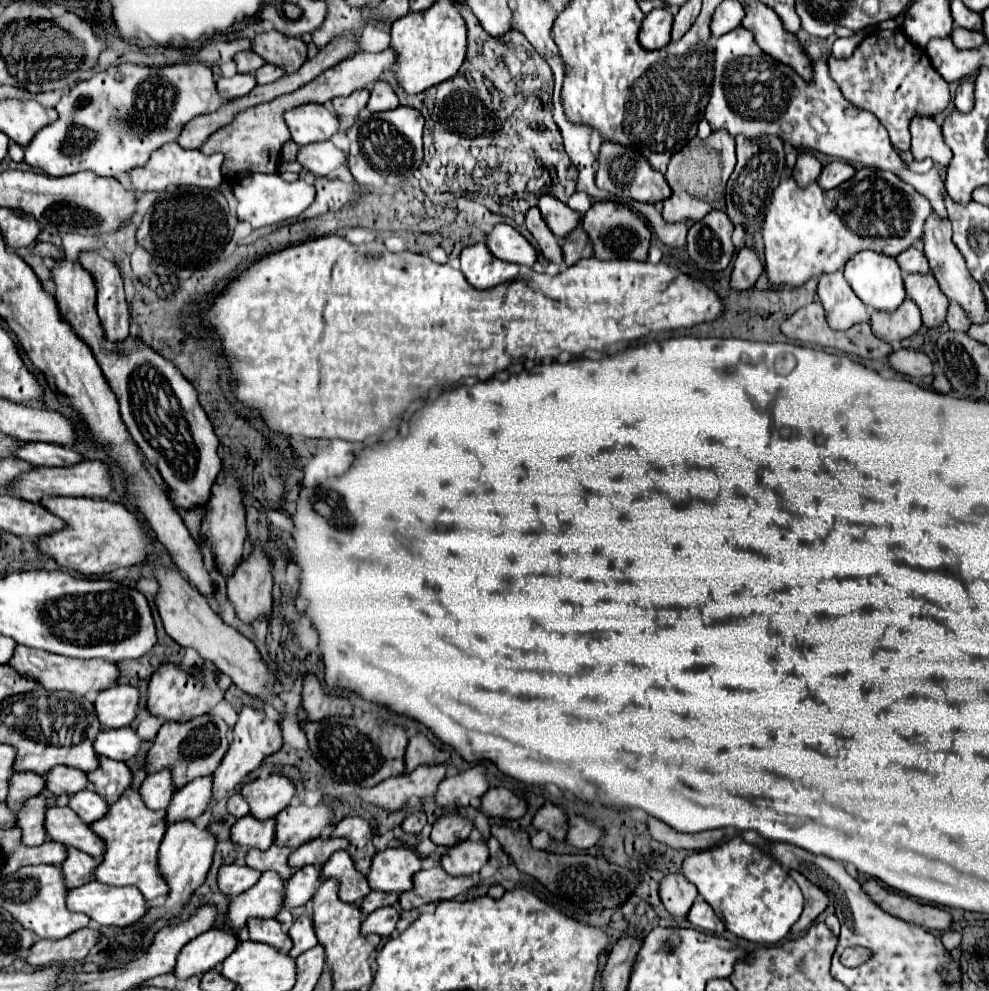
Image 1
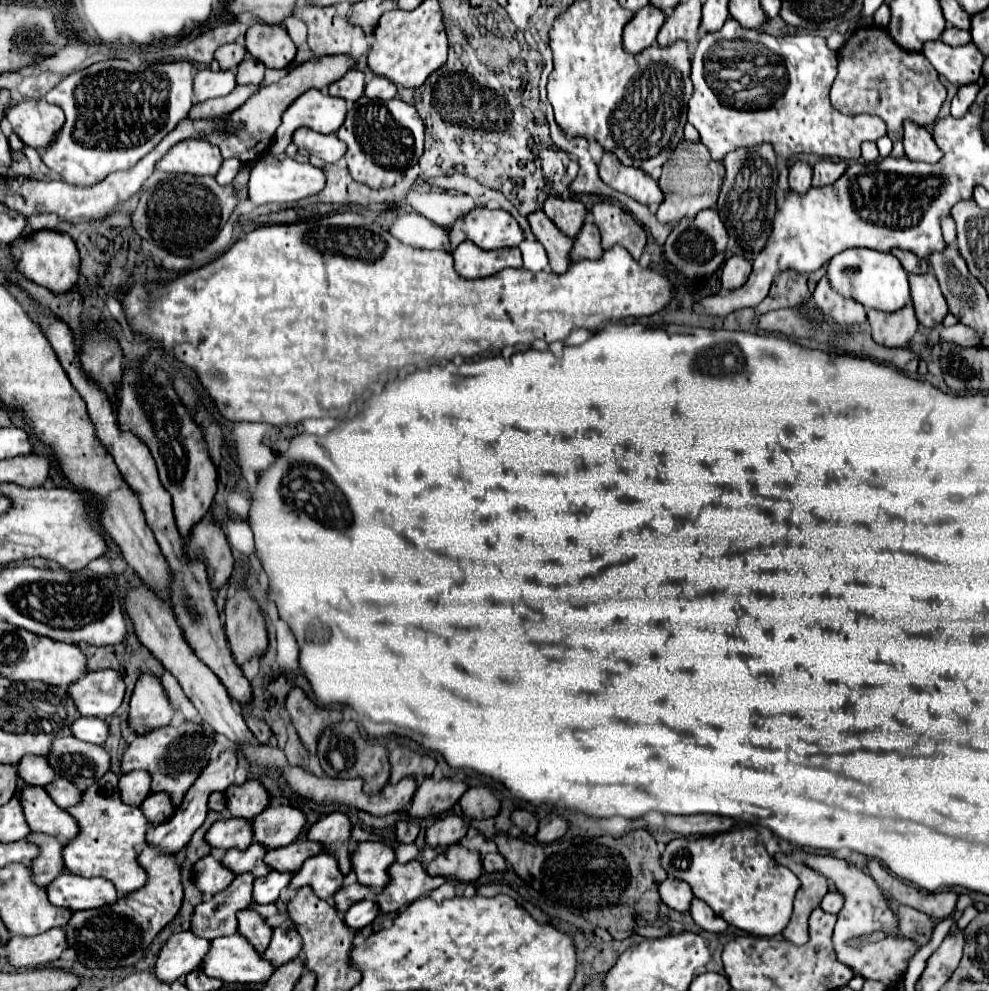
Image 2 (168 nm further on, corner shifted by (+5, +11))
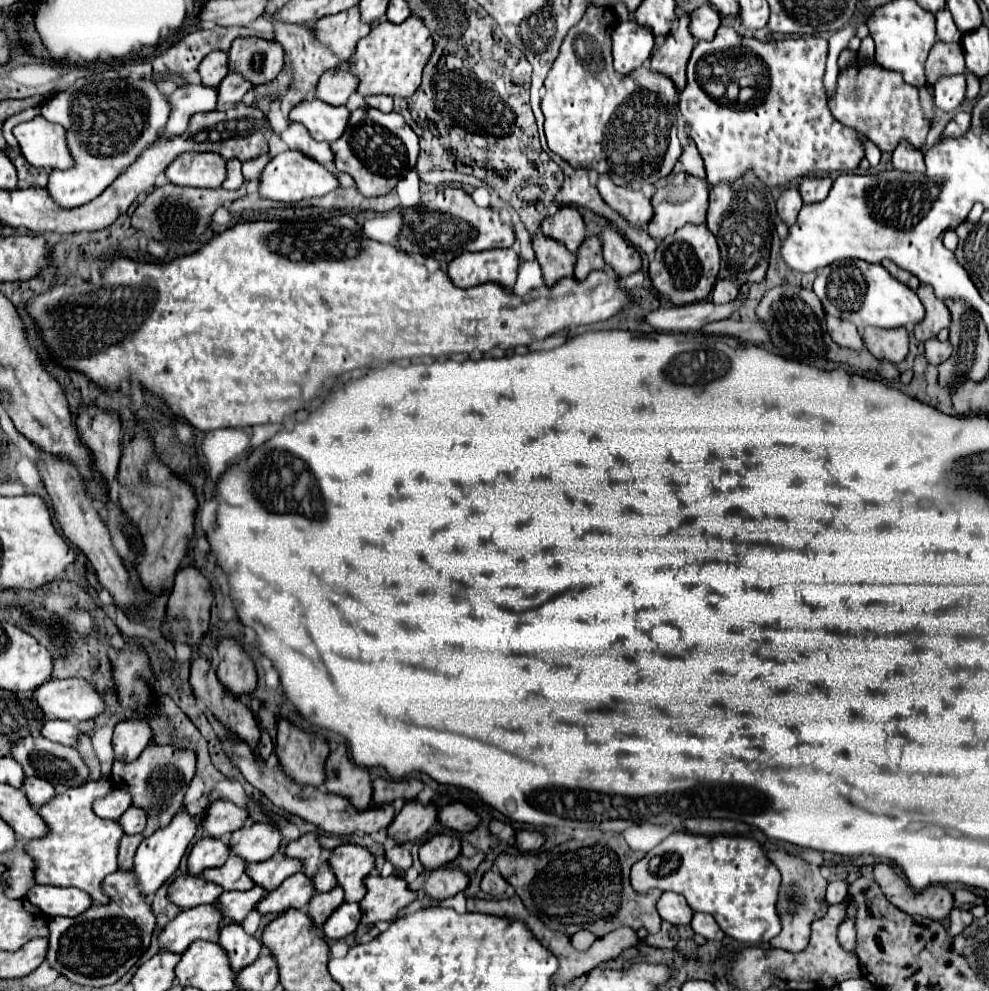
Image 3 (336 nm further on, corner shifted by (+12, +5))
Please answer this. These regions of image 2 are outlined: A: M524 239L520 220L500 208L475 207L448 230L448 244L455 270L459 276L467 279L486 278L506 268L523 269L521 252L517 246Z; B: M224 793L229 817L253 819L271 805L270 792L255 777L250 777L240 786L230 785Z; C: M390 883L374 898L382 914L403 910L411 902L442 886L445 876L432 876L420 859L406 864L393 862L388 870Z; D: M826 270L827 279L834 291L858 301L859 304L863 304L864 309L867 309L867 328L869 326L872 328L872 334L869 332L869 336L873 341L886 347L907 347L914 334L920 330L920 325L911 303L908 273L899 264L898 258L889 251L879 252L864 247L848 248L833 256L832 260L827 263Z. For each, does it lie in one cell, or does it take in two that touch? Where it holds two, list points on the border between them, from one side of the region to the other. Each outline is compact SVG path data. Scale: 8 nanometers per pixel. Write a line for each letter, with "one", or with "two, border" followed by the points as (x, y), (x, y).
A: two, border (516, 247), (486, 250), (479, 247), (473, 241), (465, 240), (461, 241), (451, 250)
B: one
C: one
D: two, border (910, 303), (891, 312), (873, 308), (867, 309)

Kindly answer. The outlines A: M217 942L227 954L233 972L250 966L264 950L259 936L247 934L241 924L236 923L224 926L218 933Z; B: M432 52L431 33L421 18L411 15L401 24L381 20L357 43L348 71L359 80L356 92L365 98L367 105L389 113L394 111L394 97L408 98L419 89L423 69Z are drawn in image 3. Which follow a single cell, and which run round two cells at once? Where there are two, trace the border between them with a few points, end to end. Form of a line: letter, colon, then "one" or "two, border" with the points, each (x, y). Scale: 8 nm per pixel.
A: one
B: two, border (393, 97), (386, 94), (373, 94), (365, 98)

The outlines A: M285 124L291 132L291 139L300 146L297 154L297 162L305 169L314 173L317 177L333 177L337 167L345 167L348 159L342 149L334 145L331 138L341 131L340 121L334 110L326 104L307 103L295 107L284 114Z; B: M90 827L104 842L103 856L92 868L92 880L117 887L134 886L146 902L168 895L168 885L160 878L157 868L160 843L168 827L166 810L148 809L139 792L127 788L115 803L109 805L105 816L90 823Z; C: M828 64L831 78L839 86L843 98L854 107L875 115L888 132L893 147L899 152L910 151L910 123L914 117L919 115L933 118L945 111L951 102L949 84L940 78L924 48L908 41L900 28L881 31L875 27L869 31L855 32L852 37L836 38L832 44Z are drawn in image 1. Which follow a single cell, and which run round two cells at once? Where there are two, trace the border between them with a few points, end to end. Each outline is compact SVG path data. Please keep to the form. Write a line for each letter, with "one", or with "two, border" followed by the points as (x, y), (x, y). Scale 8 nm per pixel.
A: two, border (330, 140), (309, 142), (300, 146)
B: one
C: two, border (867, 31), (849, 56), (845, 58), (830, 56)

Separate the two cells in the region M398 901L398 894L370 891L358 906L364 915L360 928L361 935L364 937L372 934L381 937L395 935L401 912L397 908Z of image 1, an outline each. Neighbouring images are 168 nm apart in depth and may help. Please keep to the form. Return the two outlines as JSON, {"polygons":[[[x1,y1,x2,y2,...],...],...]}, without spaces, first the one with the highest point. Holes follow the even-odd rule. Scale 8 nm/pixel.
{"polygons":[[[370,891,370,893,363,898,358,909,362,915,366,916,385,906,397,906,398,901,398,894,392,895,390,893,382,893,382,891]],[[385,906,369,913,369,915,364,916,363,922,361,922,361,935,364,937,372,934,381,937,395,935,400,912,401,910,397,906]]]}

